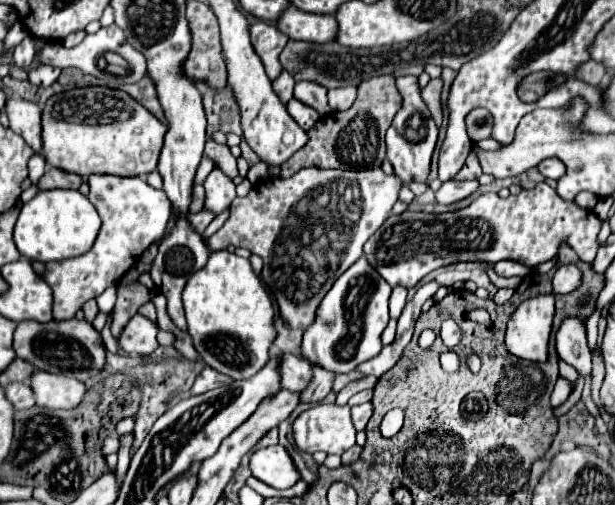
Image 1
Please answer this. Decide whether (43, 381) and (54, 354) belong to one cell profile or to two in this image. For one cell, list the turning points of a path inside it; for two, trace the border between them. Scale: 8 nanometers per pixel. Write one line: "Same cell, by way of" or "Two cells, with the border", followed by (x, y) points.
Two cells, with the border (36, 369), (45, 372), (50, 372), (54, 375), (65, 375), (74, 378), (75, 380), (79, 380), (79, 382), (84, 382)

